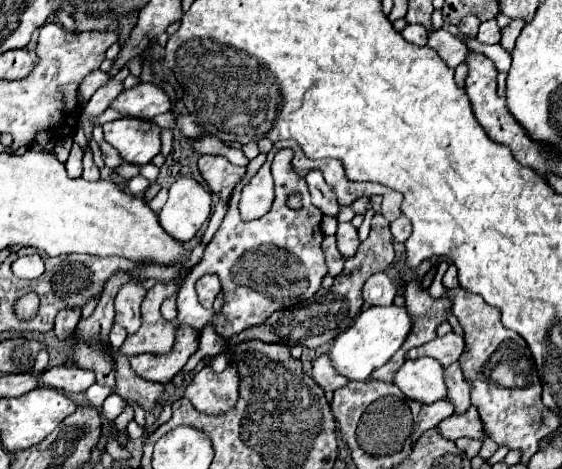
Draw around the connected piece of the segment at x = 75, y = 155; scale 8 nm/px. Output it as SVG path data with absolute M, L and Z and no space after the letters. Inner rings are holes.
M75 142L75 146L71 148L71 154L69 154L69 160L65 162L65 168L67 168L67 174L71 178L79 178L81 176L81 160L83 160L83 148Z

